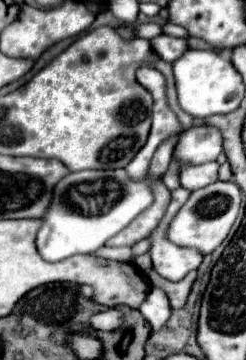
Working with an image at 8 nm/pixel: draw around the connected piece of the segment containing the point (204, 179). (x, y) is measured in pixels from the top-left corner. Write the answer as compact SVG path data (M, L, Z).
M204 163L204 165L188 165L188 167L182 167L182 173L180 173L180 183L184 189L188 191L196 191L196 189L202 189L210 183L214 183L218 179L218 163Z

